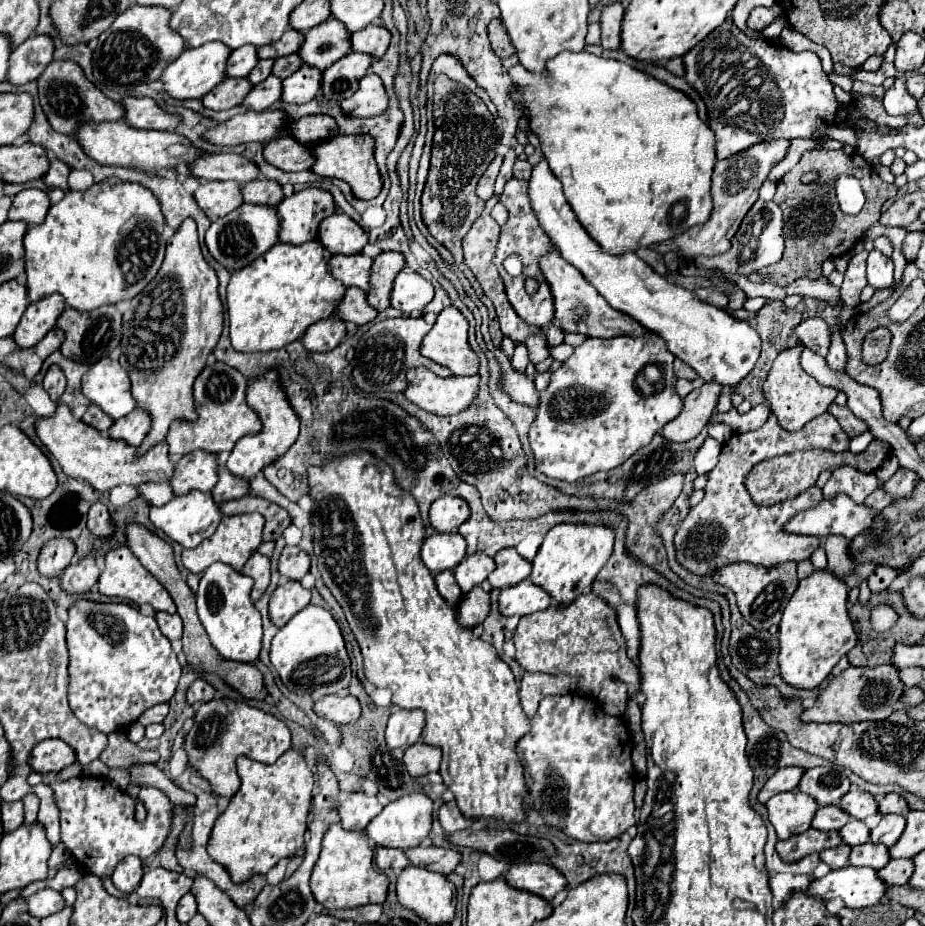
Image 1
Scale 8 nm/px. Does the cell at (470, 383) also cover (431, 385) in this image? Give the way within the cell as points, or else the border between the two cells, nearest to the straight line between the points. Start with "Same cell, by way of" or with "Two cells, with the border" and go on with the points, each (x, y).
Same cell, by way of (450, 387)

